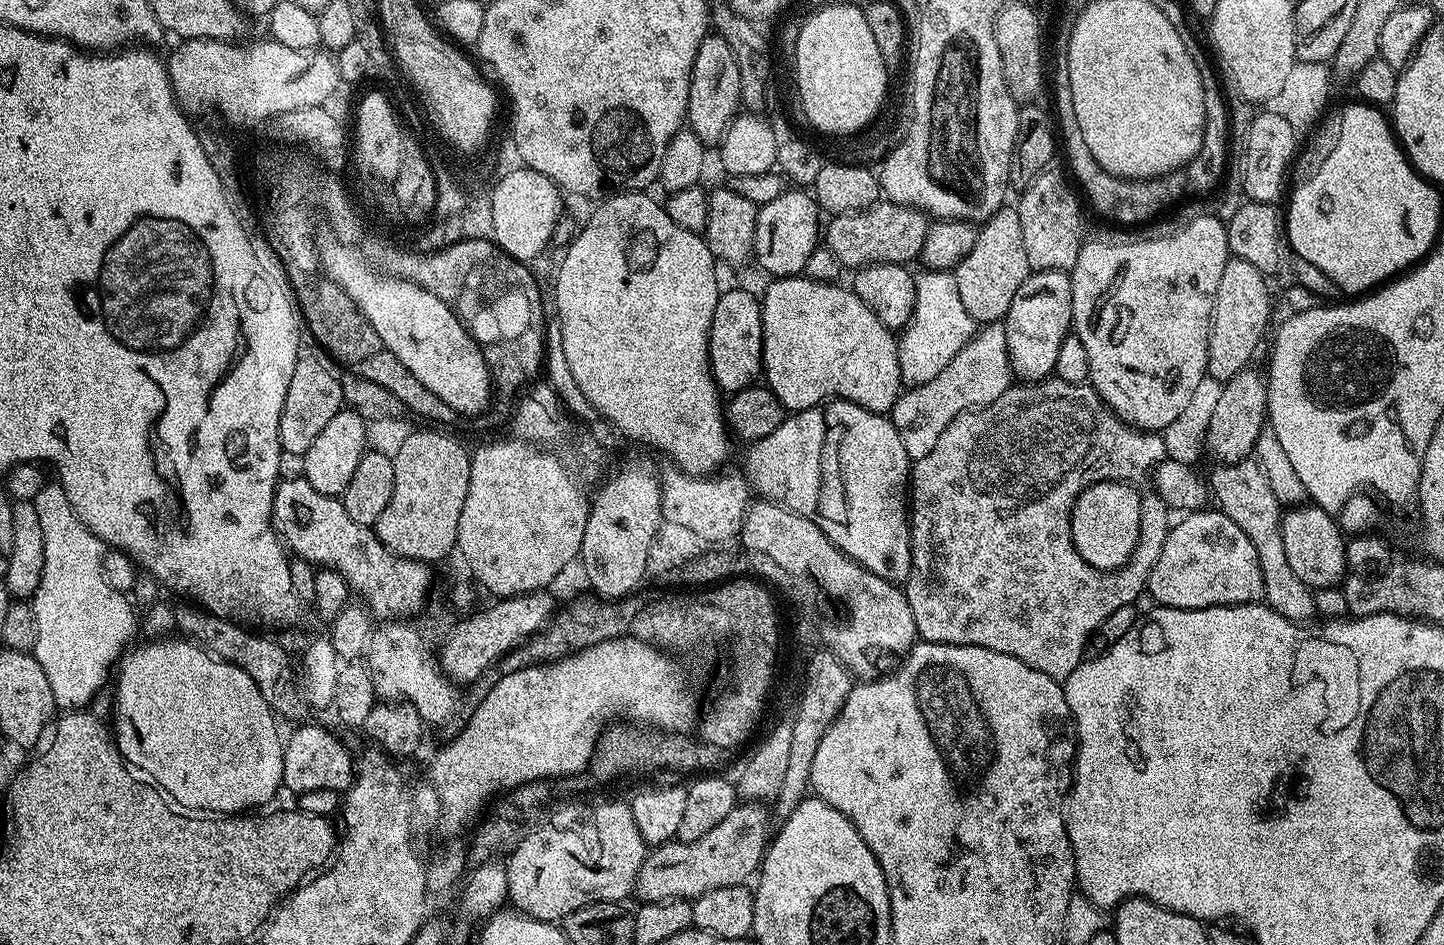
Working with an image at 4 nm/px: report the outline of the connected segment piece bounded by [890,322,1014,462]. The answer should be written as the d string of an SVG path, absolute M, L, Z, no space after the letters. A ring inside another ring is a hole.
M1003 323L983 325L972 337L970 343L962 346L958 354L954 354L950 366L932 378L930 382L918 384L901 391L900 397L891 410L890 419L902 438L902 446L906 446L909 461L915 462L926 458L942 430L958 418L958 414L984 408L1013 383L1012 363L1006 346L1006 334Z

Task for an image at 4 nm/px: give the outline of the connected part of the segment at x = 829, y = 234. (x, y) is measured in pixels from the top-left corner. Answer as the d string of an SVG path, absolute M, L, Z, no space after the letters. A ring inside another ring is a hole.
M877 202L861 212L841 212L829 220L832 221L826 224L826 246L835 253L841 266L848 270L865 268L868 264L911 265L911 260L919 257L930 227L929 217L921 209L891 202Z

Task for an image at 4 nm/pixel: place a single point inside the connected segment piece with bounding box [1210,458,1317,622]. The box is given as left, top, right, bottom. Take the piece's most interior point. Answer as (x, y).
(1243, 490)

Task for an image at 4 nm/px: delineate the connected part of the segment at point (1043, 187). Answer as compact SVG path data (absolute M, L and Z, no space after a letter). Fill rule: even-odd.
M1052 171L1041 172L1019 193L1019 196L1021 195L1018 207L1022 218L1022 242L1026 242L1029 269L1038 272L1068 272L1078 262L1082 243L1080 204L1076 201L1077 193L1073 185Z

